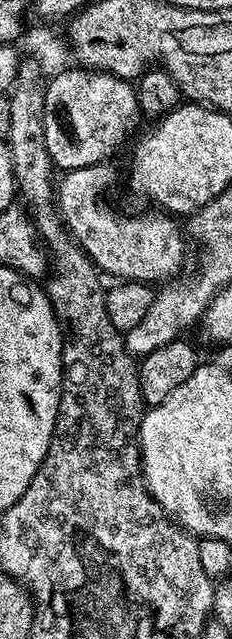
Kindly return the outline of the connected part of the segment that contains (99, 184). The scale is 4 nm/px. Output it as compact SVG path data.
M104 162L84 168L72 168L62 173L63 181L60 184L58 181L57 184L57 212L66 231L74 237L78 247L86 252L100 273L108 277L111 275L115 276L111 278L118 278L120 281L144 282L167 282L178 277L184 271L183 232L175 221L178 219L167 214L160 215L159 236L151 236L148 240L139 236L137 221L118 216L103 201L103 195L115 184L113 165L114 163Z

